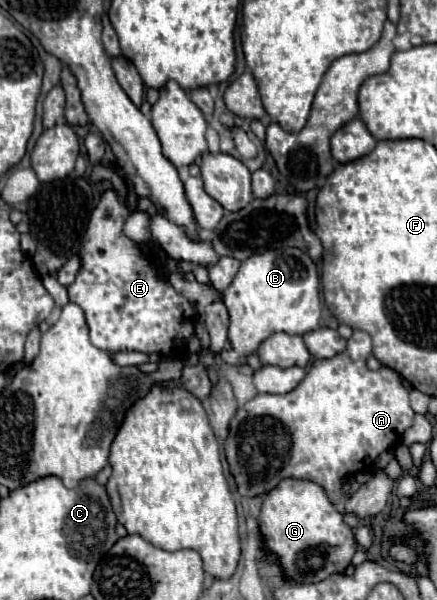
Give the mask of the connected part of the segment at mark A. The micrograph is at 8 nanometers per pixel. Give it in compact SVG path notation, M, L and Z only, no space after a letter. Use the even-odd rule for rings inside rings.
M355 330L353 336L347 340L347 350L333 356L333 358L327 358L327 360L315 360L313 366L309 368L307 376L303 378L303 382L289 394L257 394L253 400L249 400L243 408L237 410L237 414L233 416L231 424L229 424L229 434L227 434L227 440L225 440L225 458L229 462L229 470L231 470L231 476L235 478L237 482L237 492L241 494L241 498L255 498L255 496L265 496L269 494L281 480L287 480L287 478L301 478L301 480L311 480L315 484L319 484L327 498L331 500L331 504L339 504L343 500L343 480L349 476L349 474L357 474L361 472L365 466L371 466L371 462L385 450L389 450L393 444L399 444L401 438L403 438L403 432L413 424L413 416L415 412L411 410L409 406L409 386L407 382L391 368L381 368L377 372L369 370L367 368L367 358L371 356L371 336L363 330Z

